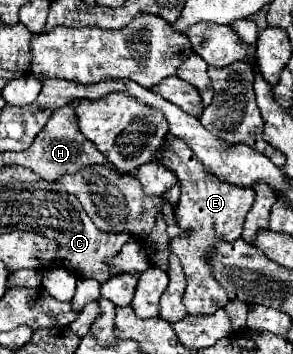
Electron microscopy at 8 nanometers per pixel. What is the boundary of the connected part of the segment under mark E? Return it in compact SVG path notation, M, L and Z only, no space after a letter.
M172 137L170 145L162 157L162 163L176 173L178 185L182 189L180 193L180 201L174 209L176 215L176 223L186 229L192 231L188 237L182 239L172 239L170 241L170 249L172 253L178 255L182 267L184 267L184 275L186 275L186 291L182 297L182 303L188 311L188 315L200 315L200 313L216 313L220 307L224 307L228 303L228 295L226 291L216 283L216 279L212 277L212 269L208 265L208 253L212 251L212 241L216 237L222 237L226 241L236 241L242 235L242 225L246 219L246 213L250 211L252 203L254 203L254 189L248 187L232 187L228 183L222 183L220 179L216 179L210 171L206 171L206 167L196 159L196 155L192 153L192 149Z

